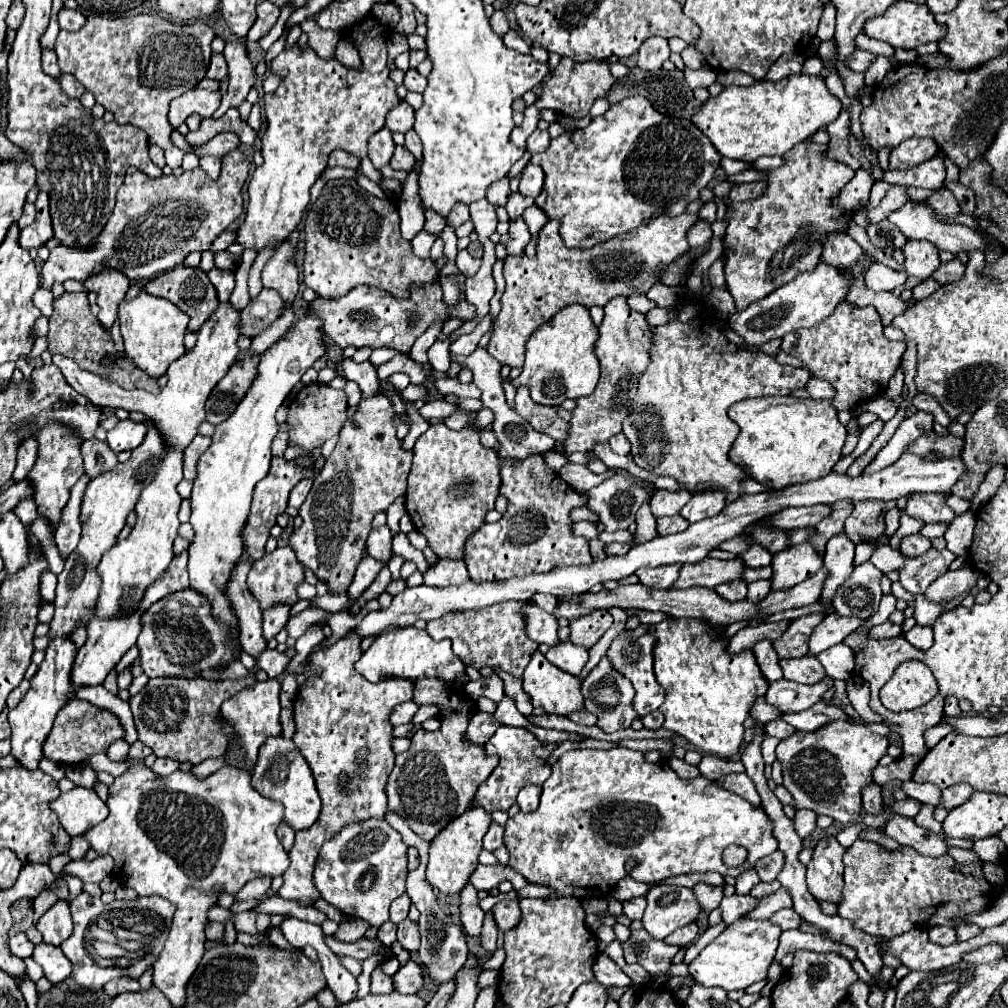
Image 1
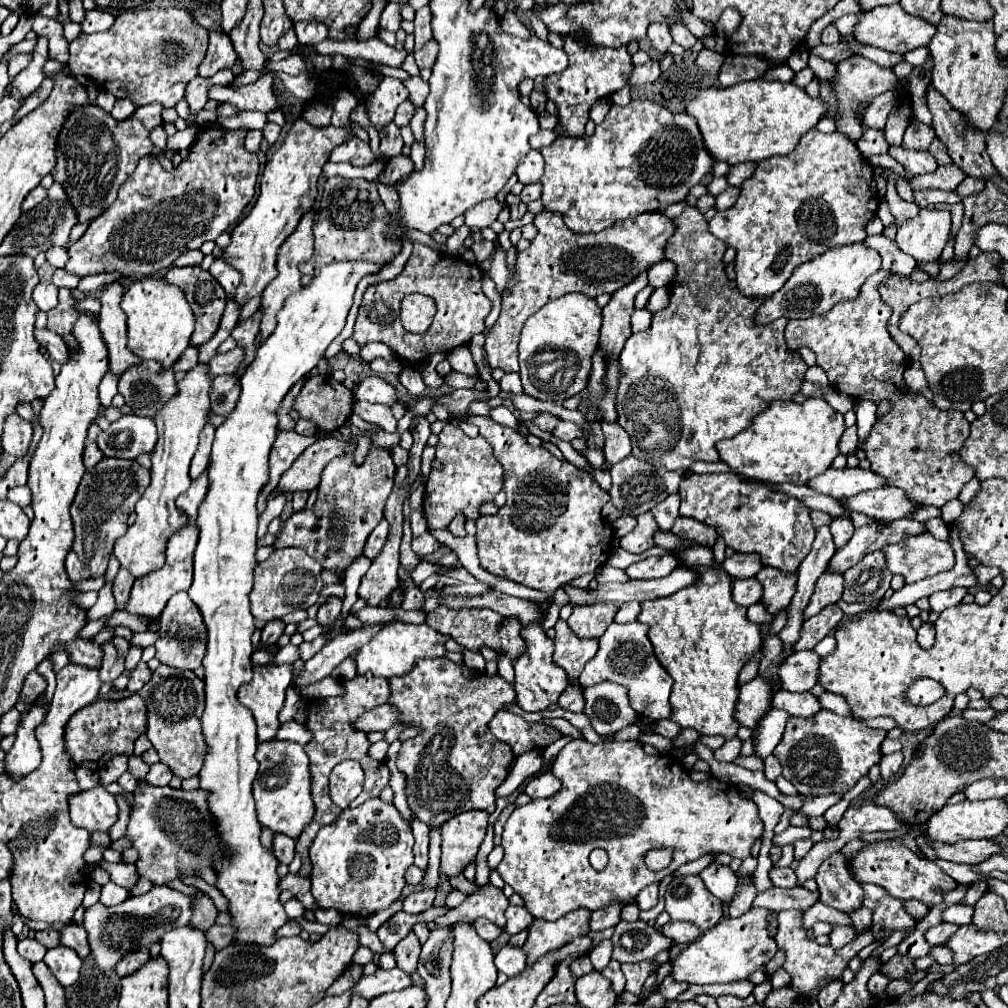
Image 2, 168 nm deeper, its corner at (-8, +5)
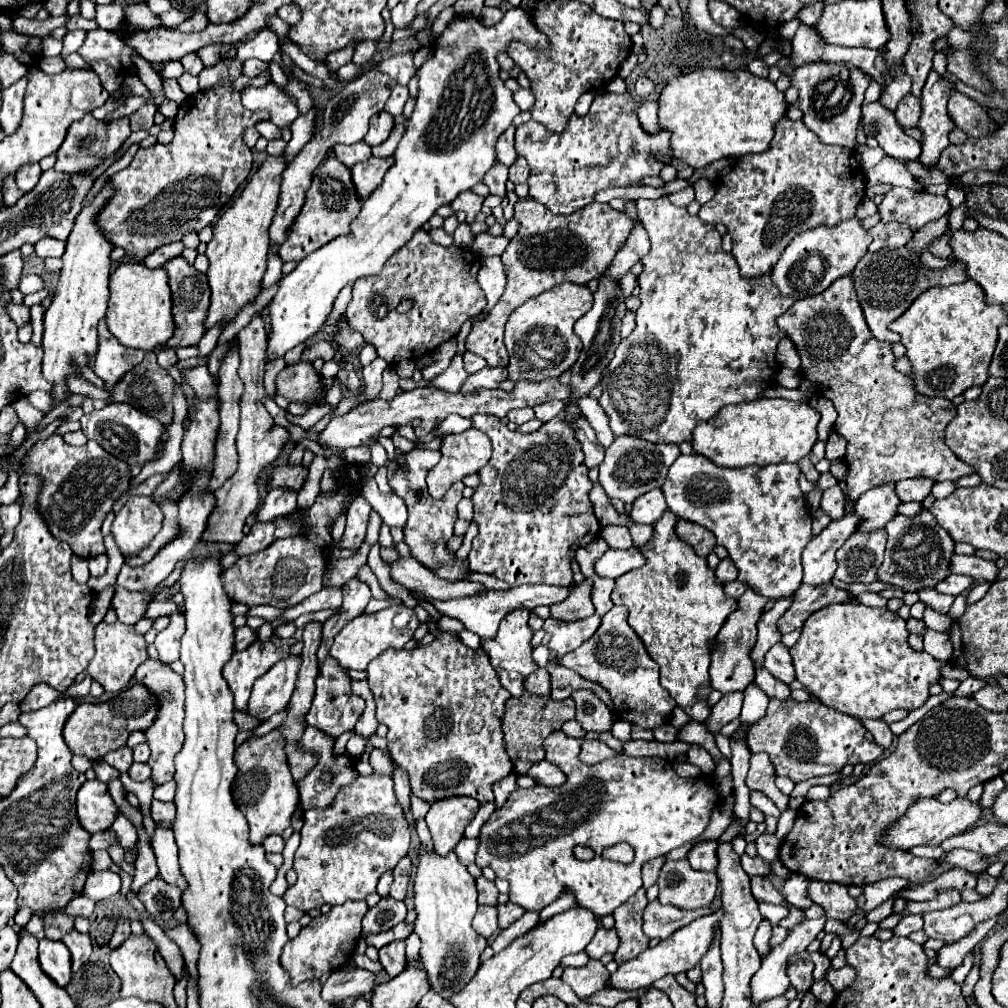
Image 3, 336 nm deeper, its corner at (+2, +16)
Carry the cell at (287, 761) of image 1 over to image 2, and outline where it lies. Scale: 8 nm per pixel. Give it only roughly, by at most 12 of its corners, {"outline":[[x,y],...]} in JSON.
{"outline":[[298,743],[258,745],[260,825],[298,839],[314,819]]}

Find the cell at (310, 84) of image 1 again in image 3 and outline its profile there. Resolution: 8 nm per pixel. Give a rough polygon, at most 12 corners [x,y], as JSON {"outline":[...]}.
{"outline":[[282,156],[220,216],[206,256],[204,328],[260,294]]}

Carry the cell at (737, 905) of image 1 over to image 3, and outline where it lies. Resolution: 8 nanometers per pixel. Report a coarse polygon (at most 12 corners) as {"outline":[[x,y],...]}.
{"outline":[[790,874],[782,894],[790,906],[808,908],[810,880]]}

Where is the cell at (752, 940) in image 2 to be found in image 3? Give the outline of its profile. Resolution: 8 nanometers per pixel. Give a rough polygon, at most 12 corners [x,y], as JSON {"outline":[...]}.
{"outline":[[722,910],[620,964],[606,988],[636,990],[700,962]]}

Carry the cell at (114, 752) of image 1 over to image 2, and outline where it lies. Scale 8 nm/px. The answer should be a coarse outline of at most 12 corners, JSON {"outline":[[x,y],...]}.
{"outline":[[114,755],[100,769],[100,783],[116,781],[128,763],[128,755]]}

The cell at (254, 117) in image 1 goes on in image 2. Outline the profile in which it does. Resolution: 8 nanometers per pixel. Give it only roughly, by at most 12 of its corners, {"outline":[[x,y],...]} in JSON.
{"outline":[[268,122],[262,130],[269,147],[280,135],[281,127]]}

